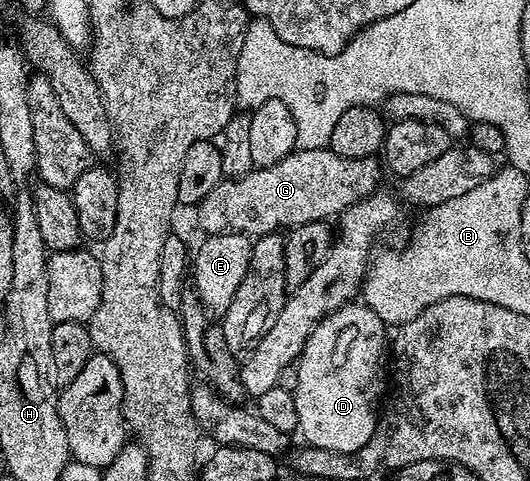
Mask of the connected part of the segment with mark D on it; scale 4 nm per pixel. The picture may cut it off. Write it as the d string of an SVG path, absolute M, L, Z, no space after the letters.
M349 303L343 305L338 311L334 311L330 315L326 315L322 318L314 327L310 339L304 344L304 349L295 362L298 373L298 387L295 392L296 406L298 407L298 423L300 424L298 433L299 436L302 435L305 437L303 440L307 442L307 444L313 445L314 447L322 447L326 451L334 451L335 453L353 453L362 447L366 447L370 435L374 435L374 431L376 430L378 410L382 405L382 397L380 401L380 392L383 391L384 385L380 382L380 376L384 373L384 365L386 373L386 341L384 345L384 332L386 332L384 321L374 313L370 306L363 303Z

